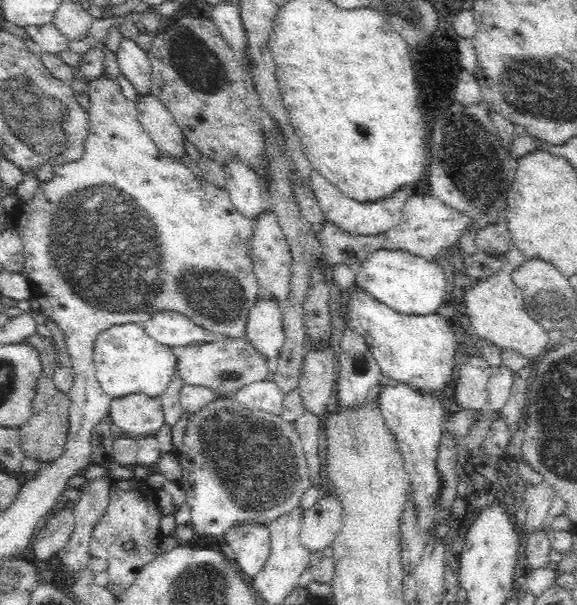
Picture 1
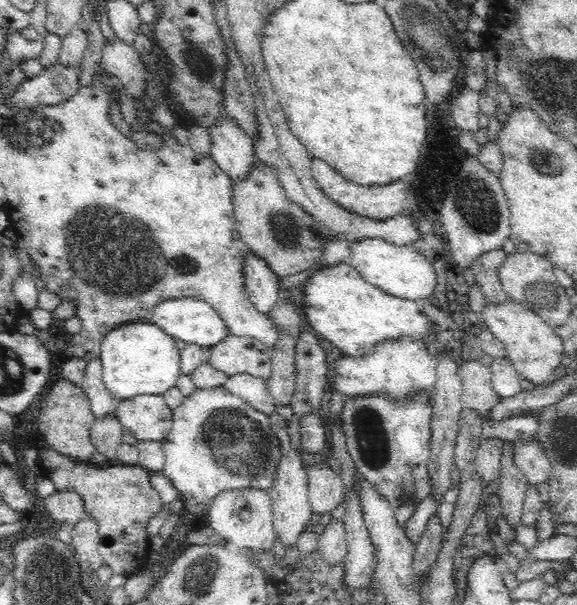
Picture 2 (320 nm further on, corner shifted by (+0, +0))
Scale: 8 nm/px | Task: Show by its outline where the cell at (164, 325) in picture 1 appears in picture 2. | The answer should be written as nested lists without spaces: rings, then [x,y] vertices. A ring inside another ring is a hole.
[[[194,298],[162,301],[154,307],[150,322],[170,338],[176,338],[176,340],[182,340],[186,344],[197,344],[202,347],[211,347],[218,344],[225,336],[230,334],[221,316],[212,306],[203,300]]]

